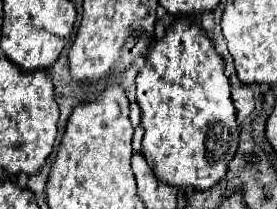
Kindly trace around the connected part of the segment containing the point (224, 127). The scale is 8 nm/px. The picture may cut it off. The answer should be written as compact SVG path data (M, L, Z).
M189 19L175 21L163 41L149 51L145 67L137 75L137 105L141 107L141 125L145 129L141 153L161 183L177 189L191 187L195 191L209 191L225 179L239 145L239 125L231 101L231 83L223 69L223 61L213 51L209 37Z

